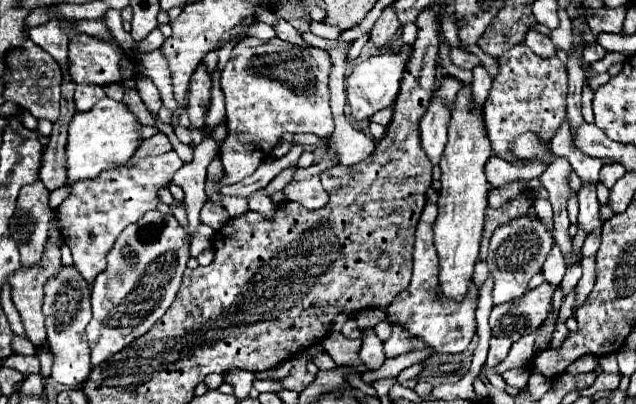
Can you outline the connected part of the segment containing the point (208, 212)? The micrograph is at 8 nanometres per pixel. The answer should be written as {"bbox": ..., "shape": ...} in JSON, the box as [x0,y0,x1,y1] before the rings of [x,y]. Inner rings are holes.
{"bbox":[199,201,231,229],"shape":[[[211,201],[211,203],[205,203],[205,205],[203,205],[199,219],[201,219],[201,223],[205,223],[205,225],[209,225],[209,227],[219,229],[219,227],[225,225],[225,221],[229,221],[231,217],[229,217],[227,209],[221,207],[221,203]]]}

